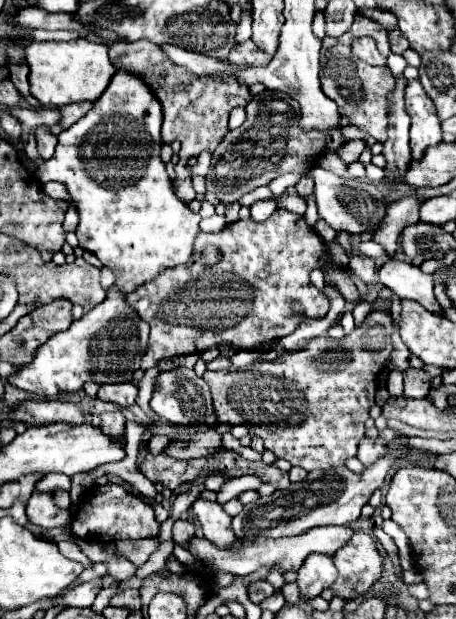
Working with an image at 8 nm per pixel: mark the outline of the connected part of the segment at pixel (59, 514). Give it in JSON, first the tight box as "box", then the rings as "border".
{"box":[26,490,70,528],"border":[[[34,490],[28,500],[26,512],[30,522],[40,528],[62,528],[64,524],[70,524],[70,512],[56,506],[52,492]]]}

